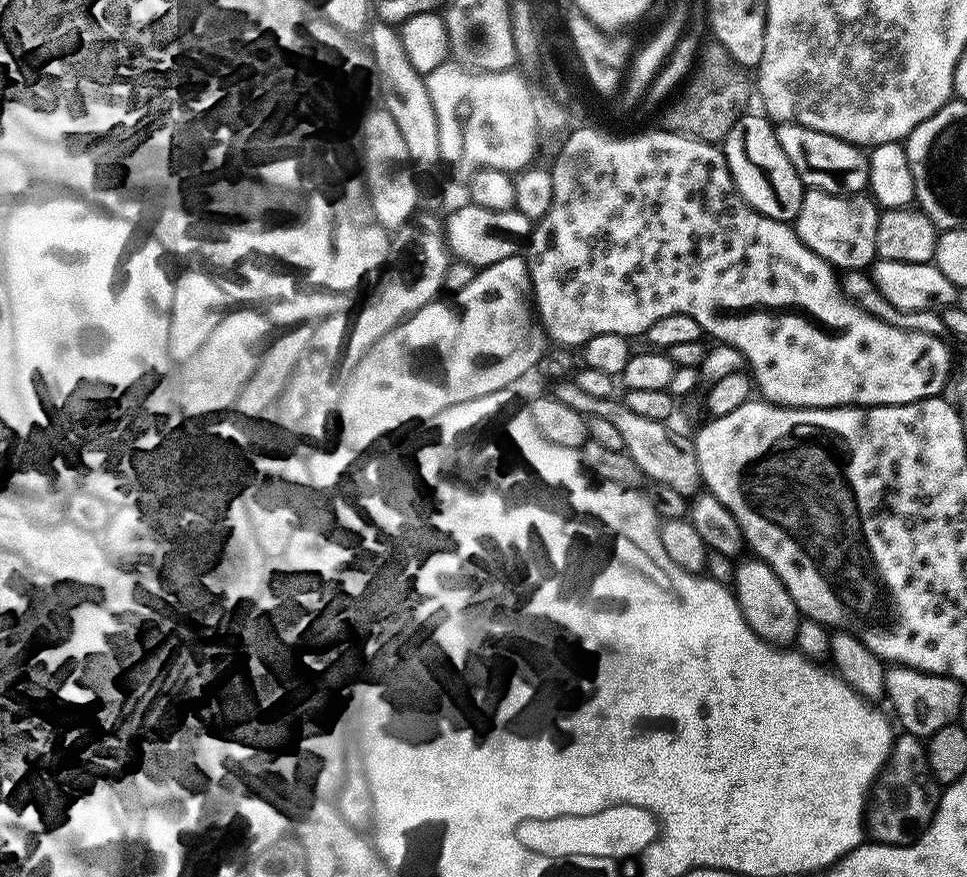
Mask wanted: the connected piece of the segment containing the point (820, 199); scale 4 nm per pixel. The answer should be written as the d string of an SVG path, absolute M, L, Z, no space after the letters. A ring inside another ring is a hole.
M805 191L804 201L801 202L801 212L794 221L796 235L801 242L814 254L818 254L836 270L864 270L877 259L876 239L878 238L878 222L881 209L875 200L864 194L849 194L835 196L829 192Z

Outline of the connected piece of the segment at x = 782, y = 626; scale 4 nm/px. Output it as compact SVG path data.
M759 558L744 560L735 565L730 581L734 595L746 622L758 634L760 639L767 640L769 644L788 646L795 641L796 631L801 622L801 615L796 608L794 598L790 598L790 590L782 586L782 580L774 570Z

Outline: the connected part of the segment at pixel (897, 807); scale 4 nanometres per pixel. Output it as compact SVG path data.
M900 734L895 737L892 751L888 754L875 785L870 793L866 809L866 828L877 844L907 846L915 844L928 829L940 806L941 785L932 776L928 750L919 736Z

